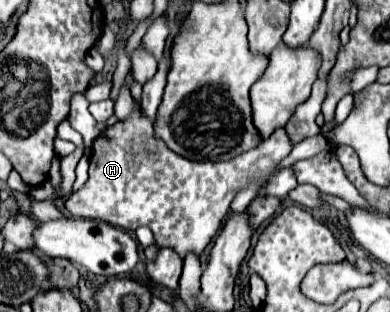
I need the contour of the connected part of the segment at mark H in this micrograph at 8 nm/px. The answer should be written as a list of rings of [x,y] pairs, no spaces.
[[[135,100],[135,110],[129,118],[105,128],[91,146],[89,158],[89,180],[87,184],[71,194],[65,202],[65,208],[75,218],[93,218],[107,224],[119,226],[123,230],[137,230],[139,226],[149,226],[159,248],[171,248],[181,258],[189,252],[201,254],[211,238],[221,228],[223,218],[229,212],[229,204],[235,194],[249,182],[263,182],[277,168],[277,164],[291,152],[291,140],[285,130],[275,130],[271,138],[263,140],[253,150],[247,150],[227,162],[191,162],[171,152],[163,142],[153,136],[153,120],[147,118],[141,110],[141,104]]]

